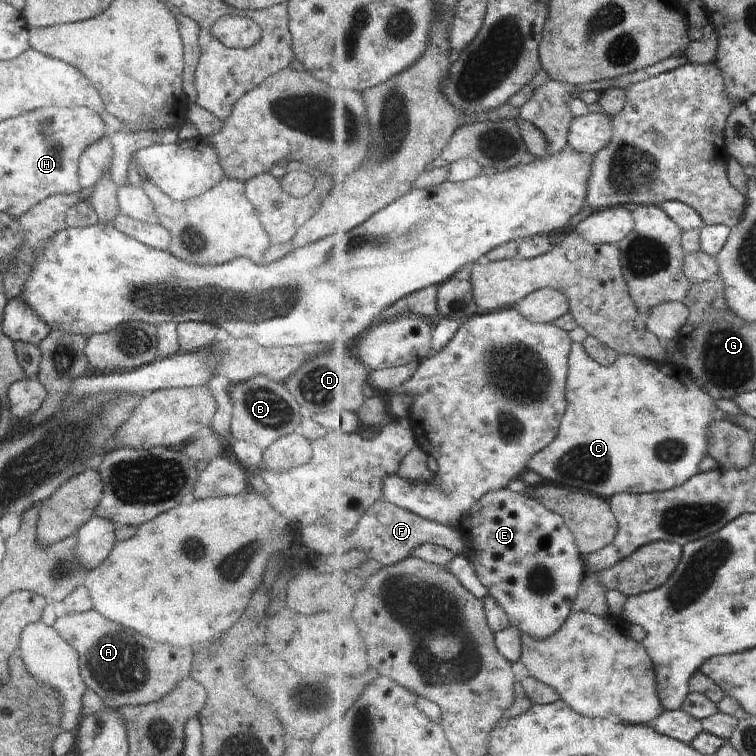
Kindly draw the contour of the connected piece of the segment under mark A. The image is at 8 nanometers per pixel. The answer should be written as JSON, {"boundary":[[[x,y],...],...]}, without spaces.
{"boundary":[[[96,610],[66,614],[56,620],[54,630],[80,654],[82,680],[100,696],[105,706],[119,709],[158,702],[191,676],[193,651],[148,640],[134,630],[126,630],[124,626],[102,618]]]}

